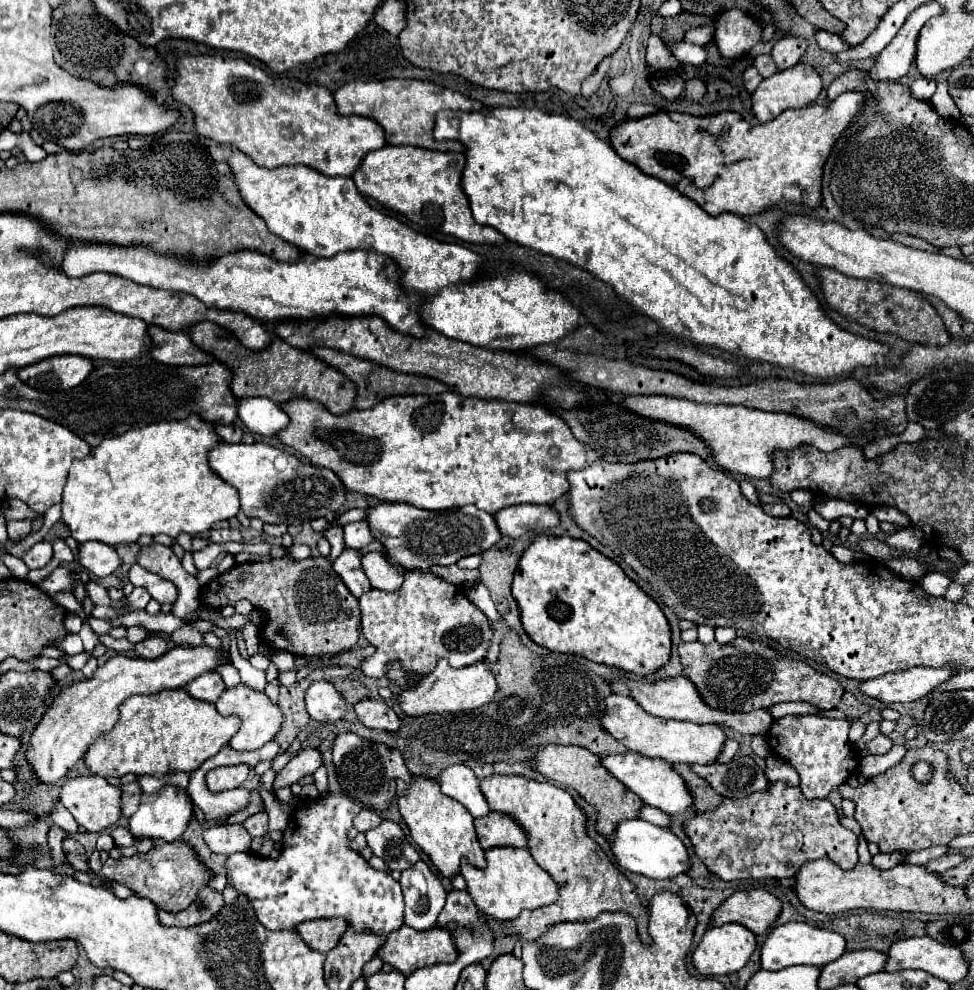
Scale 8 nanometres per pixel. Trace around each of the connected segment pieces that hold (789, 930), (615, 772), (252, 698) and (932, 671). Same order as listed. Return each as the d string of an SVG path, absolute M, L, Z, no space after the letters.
M787 922L775 926L761 946L761 968L765 970L779 970L795 964L811 964L811 966L825 966L831 960L839 958L845 952L845 938L837 932L813 928L805 922Z
M625 752L625 754L603 756L601 766L607 768L611 772L611 776L615 776L631 792L635 792L643 800L643 804L647 804L647 806L659 808L667 814L679 814L683 810L691 808L691 794L687 792L683 778L677 772L673 772L671 764L667 764L665 760L645 758L645 756L639 756L637 752Z
M239 684L231 690L225 690L219 696L219 700L215 702L215 708L221 716L239 716L241 718L241 726L239 726L237 734L229 740L229 746L235 750L257 750L257 748L261 748L263 744L267 744L269 740L275 738L275 734L279 732L281 722L283 722L279 706L273 704L265 696L265 692L255 692L243 684Z
M915 666L915 668L883 674L871 680L863 680L861 692L865 696L877 698L883 704L915 702L927 696L937 684L941 684L941 680L947 680L955 672L957 672L955 668Z

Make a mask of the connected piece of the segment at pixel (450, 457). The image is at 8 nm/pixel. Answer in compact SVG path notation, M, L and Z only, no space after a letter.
M443 392L437 396L389 396L387 400L381 400L379 404L375 404L369 410L349 410L339 416L325 412L325 408L321 404L317 406L313 400L303 400L303 398L291 398L291 400L283 402L281 408L289 416L287 428L277 432L277 438L285 446L291 446L293 450L297 450L305 458L309 458L311 464L333 470L341 478L345 488L359 492L359 494L375 496L381 502L407 502L407 504L413 504L413 506L419 506L425 510L447 510L447 508L455 508L455 506L475 504L477 508L481 508L489 514L495 514L495 512L499 512L507 506L515 506L515 504L553 504L557 498L561 498L569 492L567 470L581 470L583 466L587 466L585 446L571 434L567 422L561 416L557 416L555 412L551 412L539 404L463 398L461 394L455 394L455 392Z

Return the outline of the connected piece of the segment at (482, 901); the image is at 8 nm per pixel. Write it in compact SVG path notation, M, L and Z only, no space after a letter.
M491 848L487 850L487 868L477 870L463 860L461 876L467 882L467 892L475 906L495 920L511 920L523 910L535 910L545 904L553 904L559 894L551 876L535 864L527 848Z

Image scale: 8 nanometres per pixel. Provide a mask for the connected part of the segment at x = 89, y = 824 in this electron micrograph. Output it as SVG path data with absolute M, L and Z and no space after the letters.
M99 776L69 778L59 792L59 800L73 814L79 826L83 826L87 832L101 834L105 830L111 830L111 826L115 826L121 820L121 806L119 806L121 790L111 786L105 778L99 778Z

